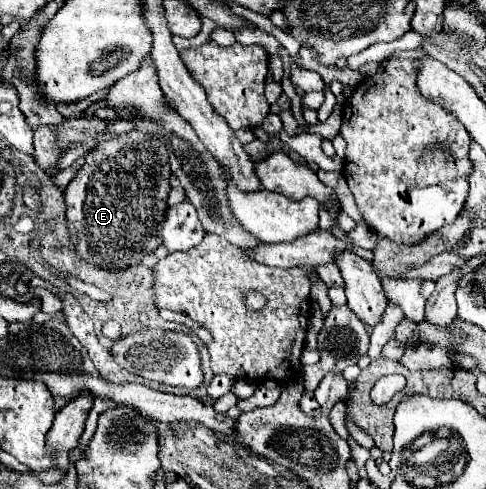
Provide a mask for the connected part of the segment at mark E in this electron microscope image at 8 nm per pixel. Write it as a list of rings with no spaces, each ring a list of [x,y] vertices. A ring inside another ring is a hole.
[[[142,131],[116,135],[92,151],[64,191],[66,221],[76,253],[88,265],[118,271],[140,265],[144,255],[162,243],[162,221],[170,193],[170,163],[166,147]]]

